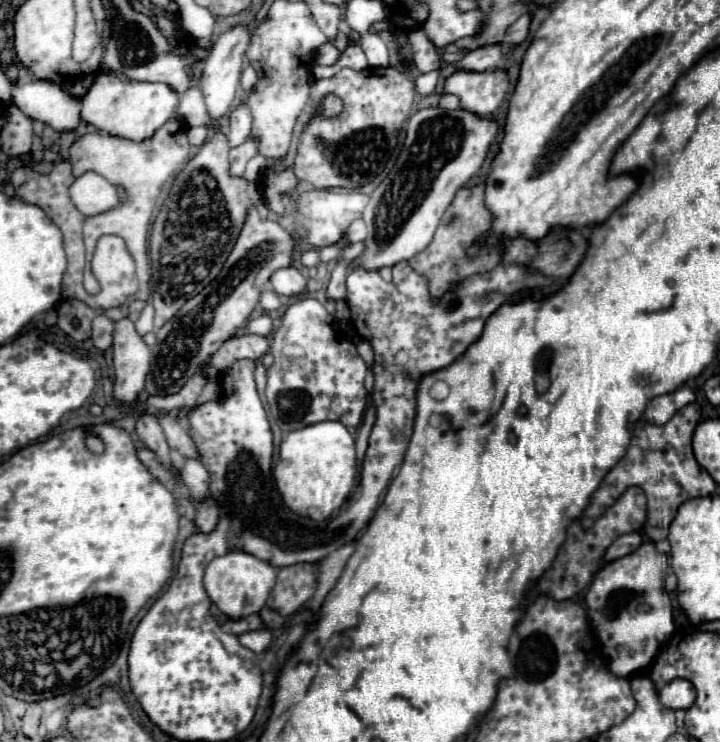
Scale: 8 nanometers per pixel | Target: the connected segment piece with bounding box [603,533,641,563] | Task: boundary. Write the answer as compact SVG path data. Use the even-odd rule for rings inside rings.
M639 533L621 535L621 537L617 537L617 539L611 543L611 547L605 551L603 561L609 563L609 561L615 561L615 559L619 559L619 557L625 557L625 555L633 553L633 551L639 547L639 543L641 543L641 535L639 535Z

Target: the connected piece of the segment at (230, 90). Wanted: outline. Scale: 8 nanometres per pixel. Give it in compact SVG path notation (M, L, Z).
M235 25L215 39L215 43L211 47L211 53L203 61L201 91L203 91L205 103L207 103L209 115L215 117L215 119L219 119L219 117L223 117L231 111L231 105L237 97L239 79L241 79L241 71L243 71L243 59L245 59L245 53L247 53L249 45L251 45L251 29L245 27L245 25Z

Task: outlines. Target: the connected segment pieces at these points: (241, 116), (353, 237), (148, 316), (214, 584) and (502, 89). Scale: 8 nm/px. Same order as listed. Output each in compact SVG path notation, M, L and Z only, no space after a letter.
M241 101L229 115L229 145L241 145L251 133L251 109L245 101Z
M361 219L353 221L353 223L349 225L347 233L345 233L345 237L347 237L347 239L349 239L351 243L357 243L357 241L363 241L363 239L365 239L365 235L367 235L367 227L365 227L365 223L363 223Z
M151 303L145 305L145 309L143 309L141 317L137 319L135 327L137 327L139 335L147 335L149 331L153 331L153 305Z
M229 551L221 557L215 557L205 569L205 589L209 599L229 617L241 619L253 613L259 613L265 605L273 585L275 585L275 567L269 563L245 553L245 551Z
M457 69L445 79L443 89L445 89L445 93L455 93L461 99L461 107L465 107L467 111L477 111L477 115L491 115L503 103L505 95L509 91L509 77L501 69L483 71L483 73Z

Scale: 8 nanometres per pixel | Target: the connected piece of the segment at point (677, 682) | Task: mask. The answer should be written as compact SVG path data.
M673 679L659 691L659 699L667 709L689 709L695 697L697 691L687 679Z

